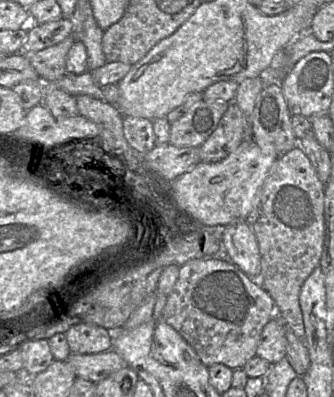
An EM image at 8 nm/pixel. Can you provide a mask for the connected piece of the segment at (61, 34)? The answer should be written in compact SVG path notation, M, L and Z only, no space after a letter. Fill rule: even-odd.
M67 17L43 24L30 23L27 27L27 38L22 52L19 53L38 52L62 42L73 33L73 24L71 19Z

